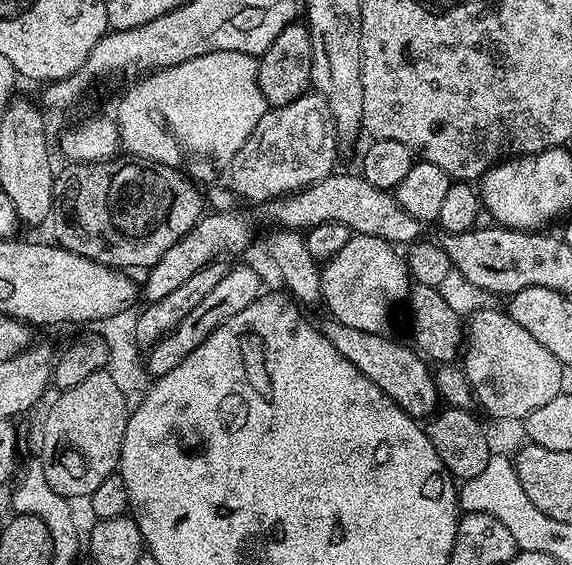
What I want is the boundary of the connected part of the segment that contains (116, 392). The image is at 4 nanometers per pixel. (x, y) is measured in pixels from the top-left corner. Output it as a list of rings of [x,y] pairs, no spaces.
[[[108,370],[91,373],[91,377],[75,385],[75,389],[62,391],[56,397],[58,399],[45,415],[39,456],[43,461],[47,484],[55,493],[70,501],[84,500],[118,470],[131,403],[115,385]]]

